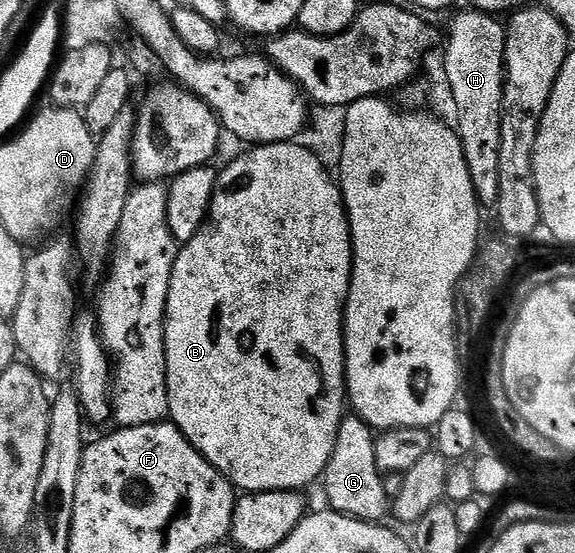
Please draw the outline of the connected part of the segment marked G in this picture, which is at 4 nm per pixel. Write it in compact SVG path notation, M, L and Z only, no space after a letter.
M357 414L345 415L338 429L334 451L330 463L326 466L324 483L326 482L326 498L329 509L337 514L347 514L361 522L387 521L392 510L392 496L386 491L386 480L382 469L376 464L376 431Z

